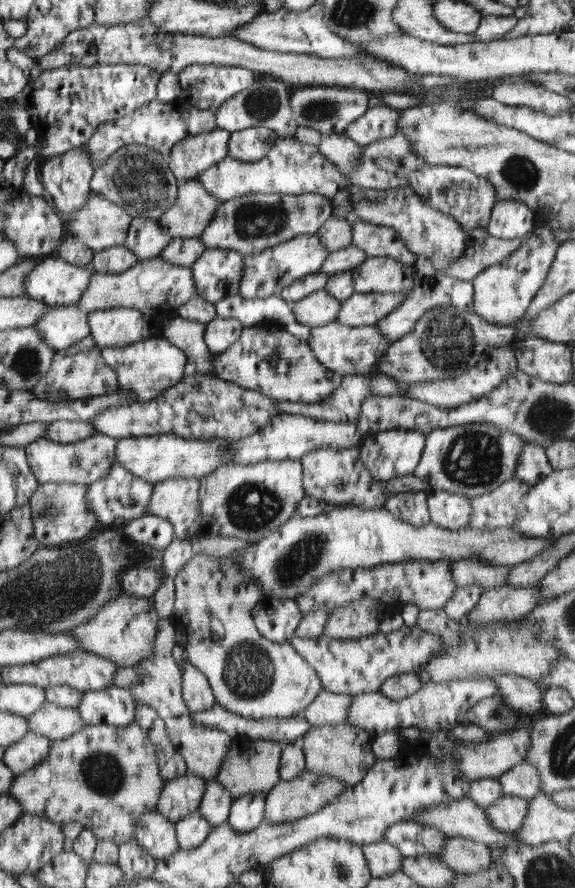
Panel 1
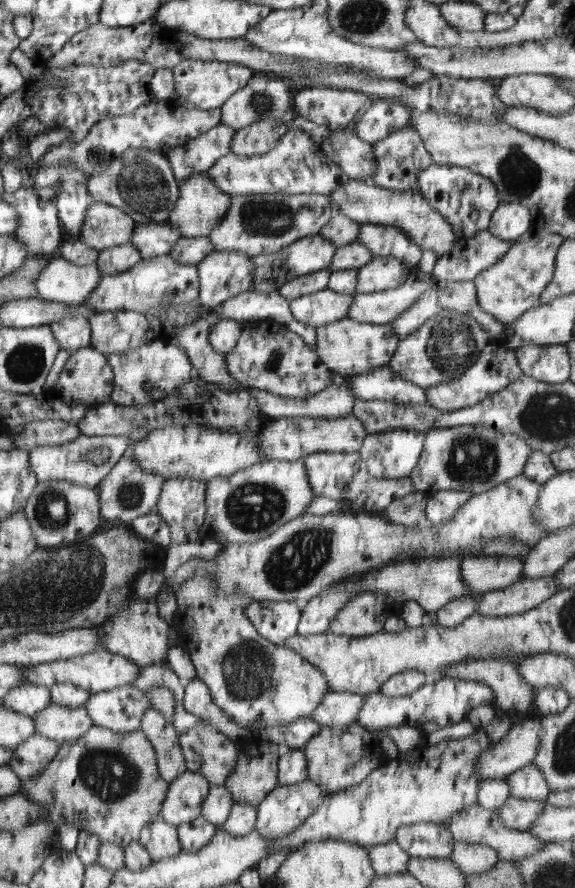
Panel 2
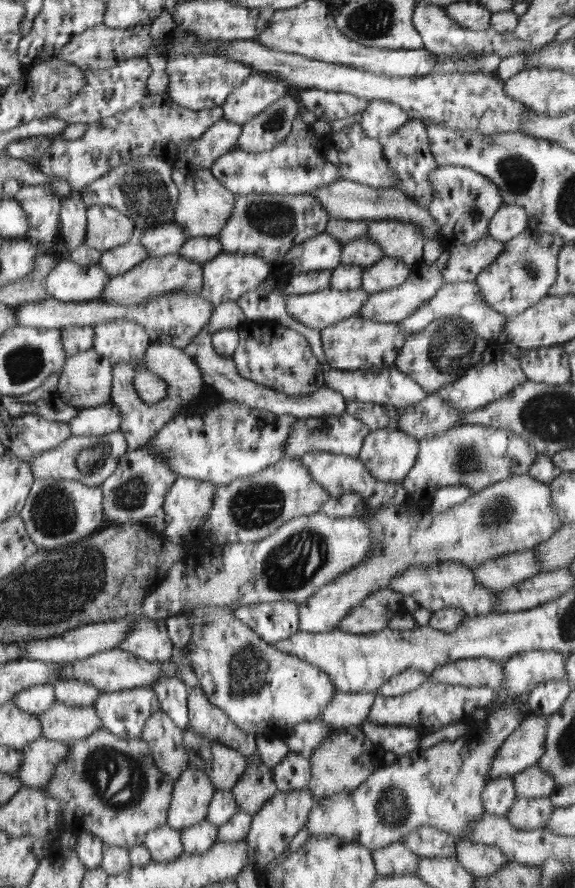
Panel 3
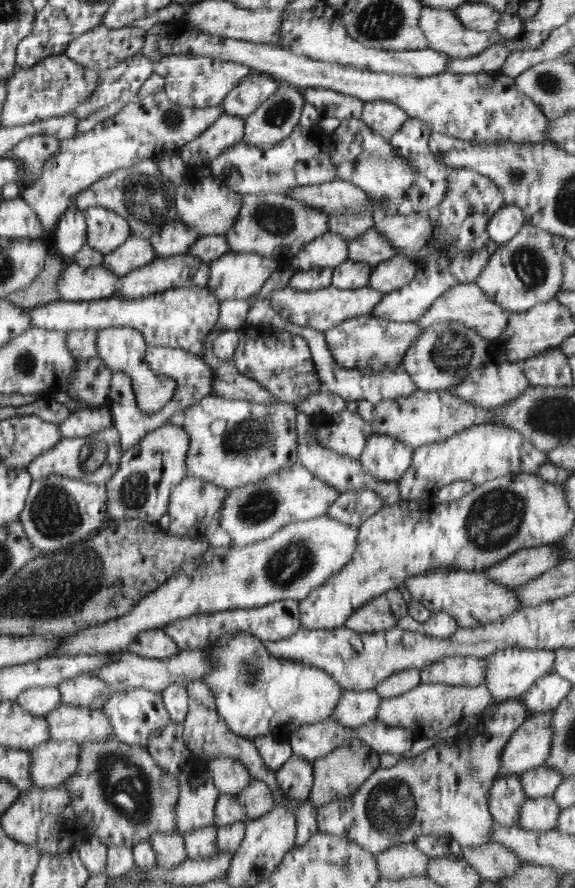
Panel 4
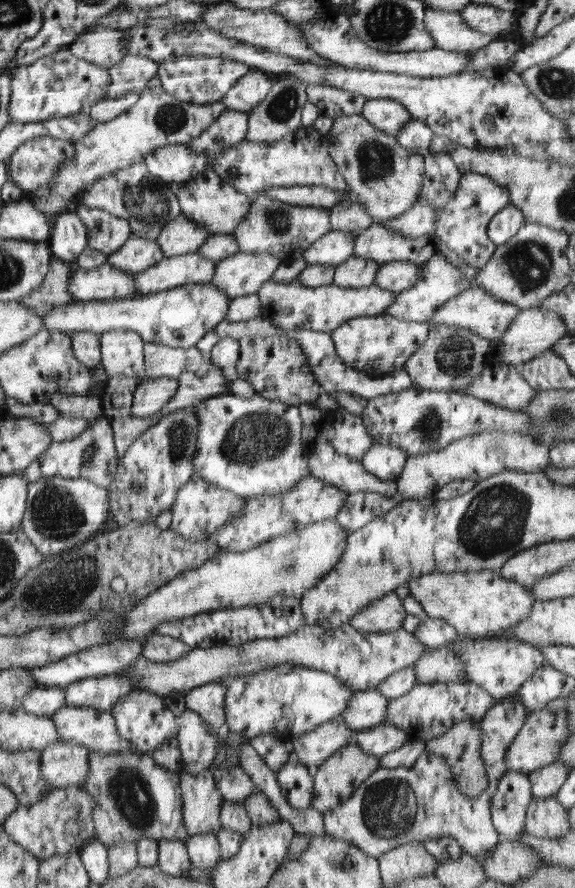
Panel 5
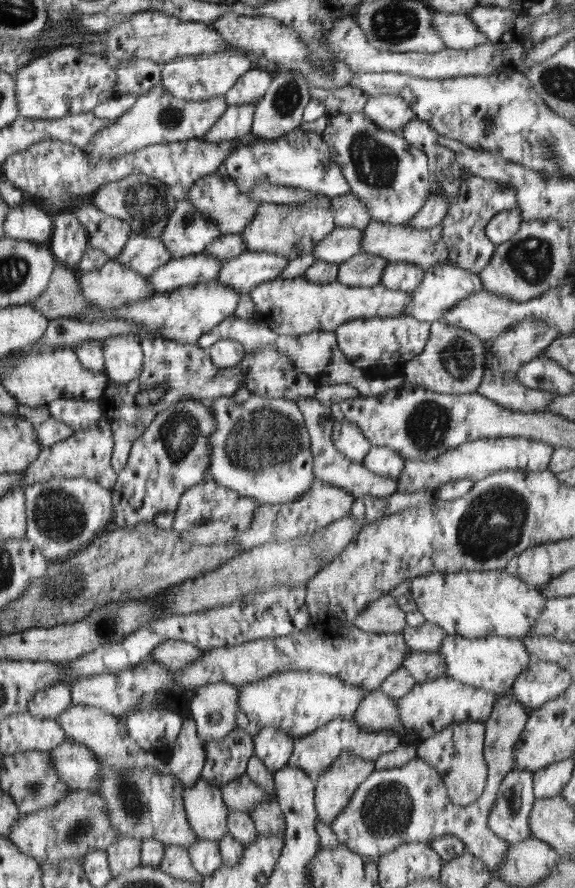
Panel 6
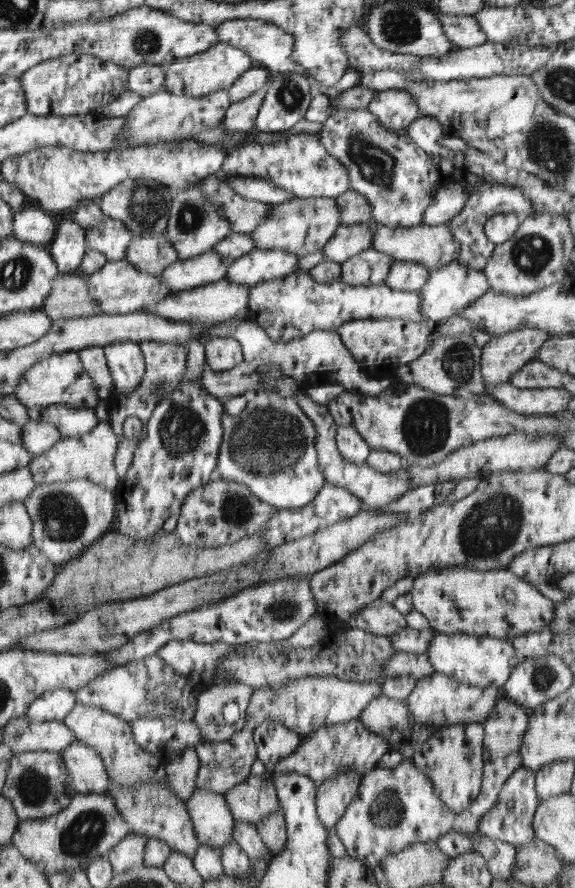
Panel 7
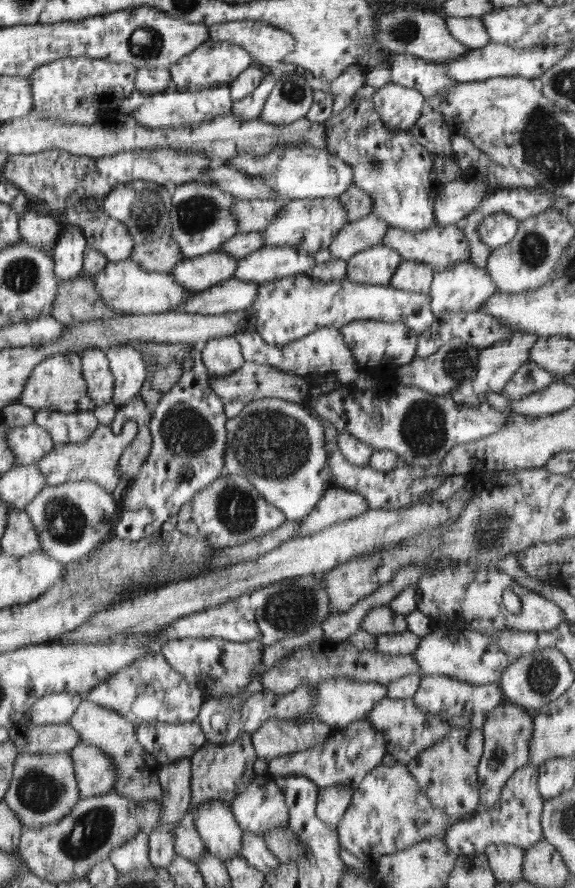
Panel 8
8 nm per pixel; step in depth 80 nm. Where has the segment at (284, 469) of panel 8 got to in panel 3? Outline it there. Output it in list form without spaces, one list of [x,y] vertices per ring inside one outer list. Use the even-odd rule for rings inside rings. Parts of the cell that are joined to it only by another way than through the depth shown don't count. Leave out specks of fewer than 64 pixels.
[[[217,401],[215,408],[206,408],[201,413],[178,413],[160,428],[143,447],[153,449],[172,468],[177,477],[187,477],[213,483],[214,486],[225,486],[232,480],[253,477],[270,464],[285,458],[282,448],[289,436],[292,424],[297,420],[288,414],[272,415],[252,407],[246,407],[238,401]]]

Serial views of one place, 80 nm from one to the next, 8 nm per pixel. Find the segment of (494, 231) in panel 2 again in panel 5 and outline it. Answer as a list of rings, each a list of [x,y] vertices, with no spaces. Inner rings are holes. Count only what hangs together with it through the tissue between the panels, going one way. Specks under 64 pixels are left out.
[[[507,204],[490,218],[486,226],[490,246],[505,244],[524,223],[522,212],[517,207]]]

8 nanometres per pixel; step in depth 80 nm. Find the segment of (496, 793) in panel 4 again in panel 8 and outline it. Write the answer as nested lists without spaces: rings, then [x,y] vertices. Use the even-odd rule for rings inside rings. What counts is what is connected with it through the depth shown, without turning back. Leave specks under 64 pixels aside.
[[[526,765],[505,782],[495,806],[481,810],[470,819],[451,824],[441,837],[444,845],[456,855],[483,853],[487,845],[501,845],[520,851],[543,840],[541,823],[543,799],[537,792],[538,766]]]

